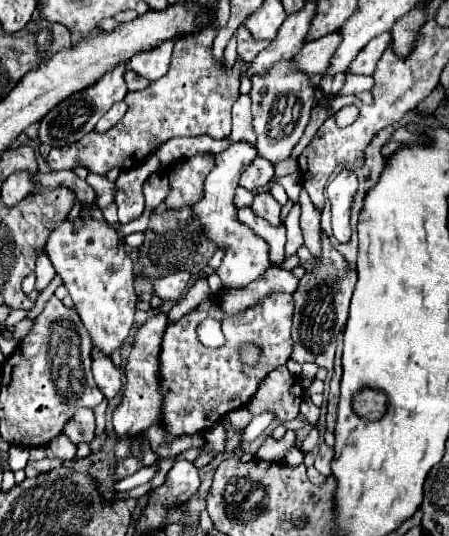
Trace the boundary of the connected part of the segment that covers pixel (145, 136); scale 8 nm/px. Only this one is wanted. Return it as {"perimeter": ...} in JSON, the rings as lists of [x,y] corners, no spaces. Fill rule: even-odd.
{"perimeter":[[[206,29],[206,31],[200,31],[198,35],[176,39],[170,71],[164,77],[160,77],[158,81],[154,81],[148,89],[134,91],[134,93],[128,93],[124,97],[126,103],[128,103],[128,111],[116,123],[116,127],[112,127],[106,133],[92,131],[76,143],[70,143],[70,145],[64,145],[64,147],[54,147],[48,155],[50,169],[60,171],[60,169],[72,169],[72,167],[84,165],[84,167],[92,169],[94,173],[106,175],[112,167],[118,167],[118,169],[126,171],[126,169],[132,169],[132,167],[144,163],[144,157],[152,155],[152,151],[156,151],[160,147],[160,143],[166,143],[172,137],[196,137],[196,135],[210,135],[210,137],[216,137],[216,139],[228,137],[230,127],[232,127],[230,109],[232,109],[234,101],[240,97],[242,71],[238,65],[234,65],[232,71],[226,71],[224,65],[216,65],[216,61],[212,59],[212,41],[214,41],[214,37],[216,37],[216,31]]]}

